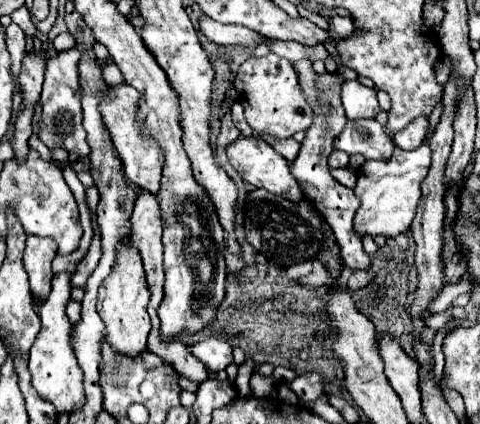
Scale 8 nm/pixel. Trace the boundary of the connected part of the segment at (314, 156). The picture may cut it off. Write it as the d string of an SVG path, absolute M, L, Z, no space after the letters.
M333 73L319 75L317 87L323 91L323 101L327 101L333 107L333 111L331 111L327 121L319 119L319 117L313 119L313 125L307 129L307 135L305 135L305 139L301 143L301 151L299 151L297 159L291 163L291 173L297 179L299 187L303 189L305 197L315 205L315 209L325 217L325 223L331 227L331 231L335 235L335 241L337 241L337 245L341 249L343 263L349 269L367 269L371 265L371 257L365 253L361 237L355 235L355 227L353 227L355 211L359 209L359 199L357 199L353 189L341 187L341 183L331 177L331 171L327 167L327 157L333 151L333 139L343 131L343 127L347 123L345 113L343 113L343 105L341 105L341 99L339 99L341 83L343 83L343 79L333 75Z

